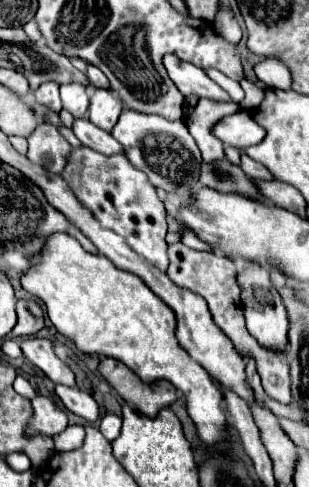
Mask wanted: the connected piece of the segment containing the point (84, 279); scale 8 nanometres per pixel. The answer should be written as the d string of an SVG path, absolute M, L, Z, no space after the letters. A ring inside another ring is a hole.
M53 234L41 252L41 262L21 276L21 284L29 294L45 302L53 326L63 336L71 338L81 352L111 356L129 366L147 384L163 378L169 380L177 390L181 390L185 396L187 412L197 428L197 436L205 446L231 442L227 430L227 412L223 410L223 392L219 384L215 384L215 380L179 346L179 340L175 338L173 310L163 300L159 300L141 278L115 268L115 264L105 256L85 252L75 238L67 234Z

